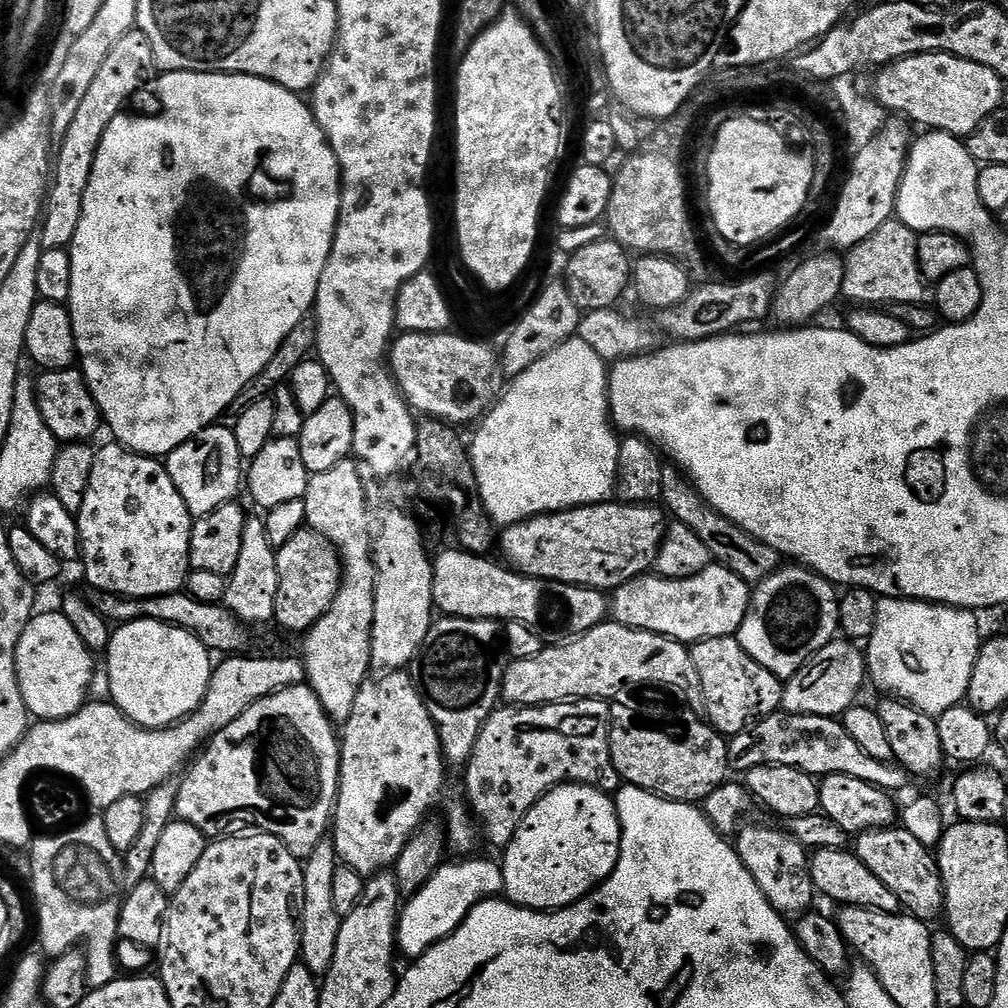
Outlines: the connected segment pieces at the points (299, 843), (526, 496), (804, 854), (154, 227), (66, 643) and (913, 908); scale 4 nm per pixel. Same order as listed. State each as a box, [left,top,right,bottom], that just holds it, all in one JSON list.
[[175,686,340,862],[470,338,621,525],[734,824,813,918],[67,72,340,458],[16,611,93,721],[854,827,944,922]]

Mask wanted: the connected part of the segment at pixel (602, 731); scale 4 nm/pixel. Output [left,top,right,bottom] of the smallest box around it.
[464,700,622,846]

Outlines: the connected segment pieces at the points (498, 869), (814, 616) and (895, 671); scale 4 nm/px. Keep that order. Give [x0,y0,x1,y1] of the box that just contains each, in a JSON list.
[[396,858,504,958],[736,566,840,681],[866,596,982,717]]

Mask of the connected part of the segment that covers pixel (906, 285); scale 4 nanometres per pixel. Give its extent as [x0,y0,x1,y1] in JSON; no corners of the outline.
[841,218,927,306]

